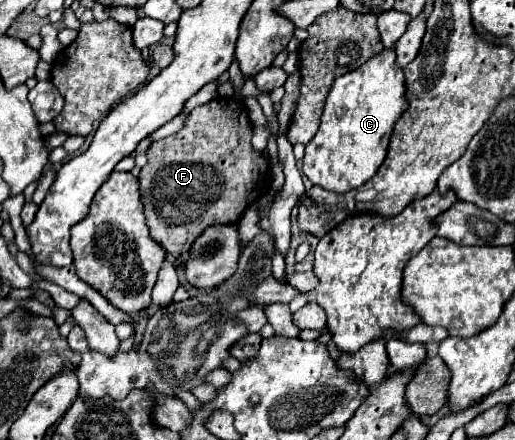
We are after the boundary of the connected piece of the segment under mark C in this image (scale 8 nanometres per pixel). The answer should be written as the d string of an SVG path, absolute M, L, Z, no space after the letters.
M383 49L353 73L337 77L323 109L317 135L305 145L303 173L313 183L333 193L361 187L381 167L391 129L405 111L405 77L395 67L393 49Z

